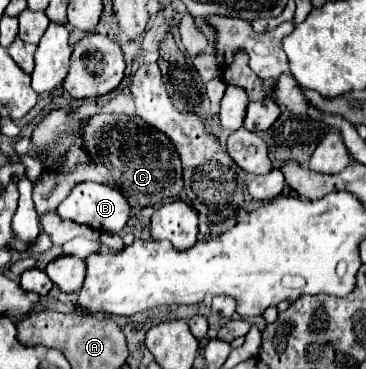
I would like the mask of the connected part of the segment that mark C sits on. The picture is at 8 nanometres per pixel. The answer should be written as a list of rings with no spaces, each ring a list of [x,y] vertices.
[[[95,114],[85,122],[85,148],[93,160],[93,166],[79,166],[71,176],[43,176],[41,182],[33,186],[33,204],[37,216],[43,218],[55,212],[77,182],[93,180],[99,184],[109,184],[129,198],[131,206],[155,206],[165,204],[183,192],[181,182],[181,160],[173,144],[165,134],[147,126],[141,118],[131,118],[125,114]]]

